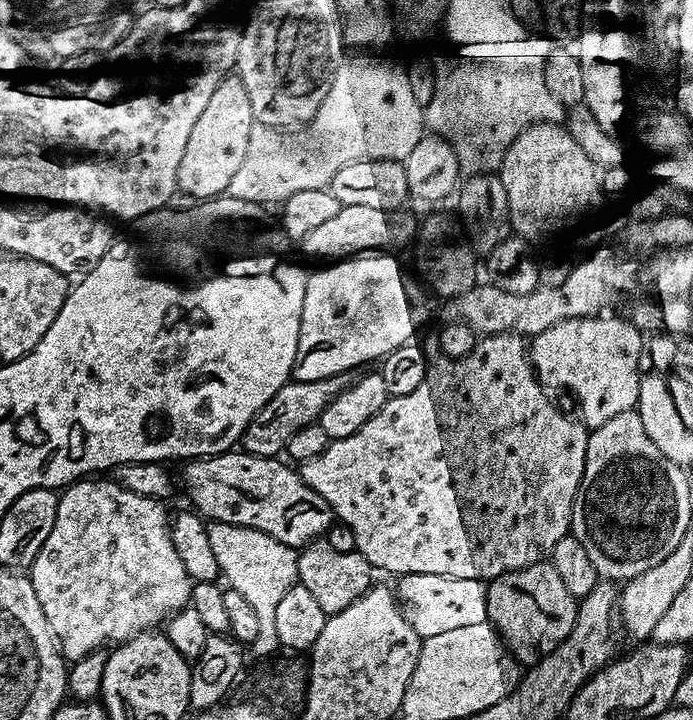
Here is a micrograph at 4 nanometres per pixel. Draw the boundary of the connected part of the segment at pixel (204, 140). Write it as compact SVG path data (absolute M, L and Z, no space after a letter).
M231 75L213 87L206 110L202 110L198 122L194 122L194 130L190 130L186 154L182 154L182 166L178 166L176 187L185 197L196 202L225 195L230 178L234 178L238 166L242 166L242 157L246 154L246 142L254 123L250 94L246 94L246 86L239 75Z

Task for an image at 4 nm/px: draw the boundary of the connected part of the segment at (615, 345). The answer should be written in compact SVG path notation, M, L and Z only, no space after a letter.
M597 314L583 316L577 320L563 320L558 326L550 326L550 330L542 330L542 334L531 337L530 359L536 370L536 378L545 389L565 388L576 399L580 407L579 419L589 429L602 426L610 422L623 412L633 411L637 407L639 398L640 373L642 371L642 357L646 352L646 340L642 338L641 329L632 323L631 319L619 320L612 314Z

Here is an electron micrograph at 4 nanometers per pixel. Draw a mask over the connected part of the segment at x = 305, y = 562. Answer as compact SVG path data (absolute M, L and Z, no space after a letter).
M324 538L304 545L296 557L297 581L303 588L310 590L310 594L318 601L318 606L322 606L325 617L346 610L348 606L358 602L358 598L366 595L374 584L372 575L372 563L362 553L334 550L334 546L330 546Z

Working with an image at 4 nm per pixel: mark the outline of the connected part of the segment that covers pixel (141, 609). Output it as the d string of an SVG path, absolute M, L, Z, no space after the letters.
M112 478L77 480L75 484L67 485L59 493L59 498L58 518L54 518L54 530L50 530L50 538L46 538L46 542L42 542L42 550L38 550L38 558L32 563L30 569L30 579L36 591L38 602L42 606L42 614L46 614L48 628L52 631L52 635L56 637L58 647L65 661L75 662L86 658L94 651L103 649L105 646L116 646L125 640L131 640L137 632L155 629L157 626L163 625L169 618L175 616L180 609L189 607L194 581L189 576L186 566L182 564L182 558L178 558L178 550L174 550L170 512L164 509L165 505L161 501L154 498L146 498L142 494L134 494L117 484L115 479Z

